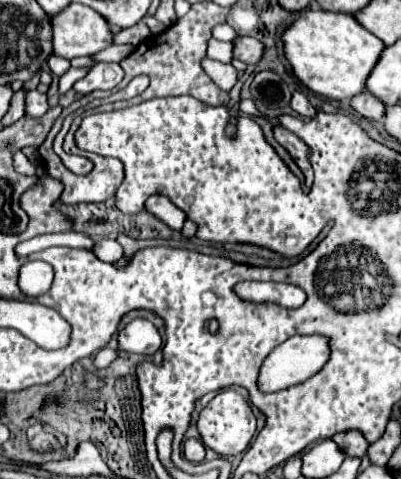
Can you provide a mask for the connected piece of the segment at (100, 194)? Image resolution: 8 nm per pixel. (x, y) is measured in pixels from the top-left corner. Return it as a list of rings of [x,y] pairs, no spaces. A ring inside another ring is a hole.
[[[71,107],[61,113],[61,117],[59,117],[59,119],[55,121],[55,125],[51,127],[47,139],[45,139],[45,141],[41,143],[41,147],[39,147],[41,165],[45,167],[45,171],[47,171],[53,179],[57,179],[57,181],[61,181],[61,183],[65,185],[65,189],[63,189],[63,193],[61,193],[61,203],[65,203],[65,205],[77,205],[77,203],[107,201],[109,197],[115,195],[115,191],[117,191],[119,185],[123,183],[123,163],[121,163],[119,159],[109,159],[109,157],[93,155],[93,159],[91,159],[91,161],[93,161],[93,171],[91,171],[89,175],[75,175],[75,173],[71,173],[71,171],[61,163],[61,159],[55,155],[55,151],[53,151],[53,139],[55,139],[55,135],[59,133],[61,123],[63,123],[63,119],[65,119],[67,113],[71,113]]]

